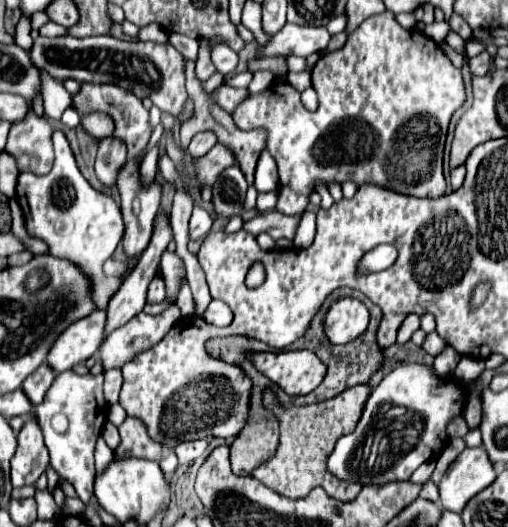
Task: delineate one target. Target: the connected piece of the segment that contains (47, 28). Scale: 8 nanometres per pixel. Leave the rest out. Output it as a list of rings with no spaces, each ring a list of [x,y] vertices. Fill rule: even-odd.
[[[48,22],[40,28],[40,34],[42,36],[50,36],[50,38],[56,38],[56,36],[62,36],[62,34],[68,34],[68,30],[60,24],[54,24],[54,22]]]

